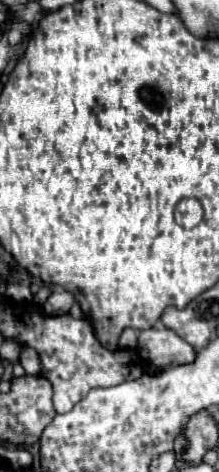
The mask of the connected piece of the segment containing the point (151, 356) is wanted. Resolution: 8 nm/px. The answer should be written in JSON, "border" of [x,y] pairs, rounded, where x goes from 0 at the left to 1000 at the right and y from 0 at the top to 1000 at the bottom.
{"border":[[[753,691],[644,699],[626,746],[662,767],[708,771],[717,780],[863,771],[890,763],[890,737]]]}

